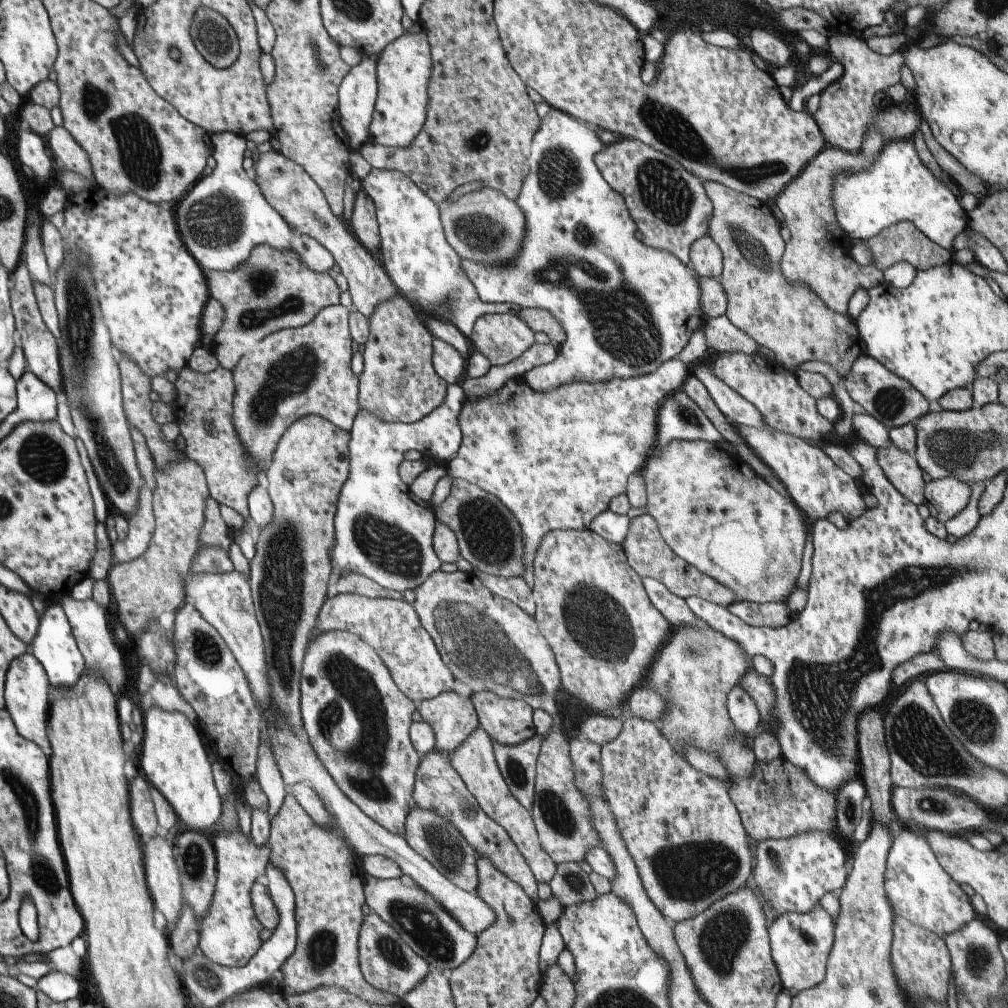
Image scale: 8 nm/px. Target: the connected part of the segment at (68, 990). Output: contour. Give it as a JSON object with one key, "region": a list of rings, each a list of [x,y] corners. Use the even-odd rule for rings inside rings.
{"region":[[[55,968],[49,969],[37,981],[38,989],[43,991],[52,1001],[66,1001],[78,997],[79,984],[75,976]]]}

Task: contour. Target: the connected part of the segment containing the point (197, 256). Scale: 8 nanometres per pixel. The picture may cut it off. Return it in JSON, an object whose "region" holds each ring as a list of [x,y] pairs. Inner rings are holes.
{"region":[[[220,132],[210,135],[212,153],[215,159],[215,167],[207,176],[202,175],[189,188],[181,198],[179,206],[174,211],[174,219],[185,248],[194,258],[194,261],[205,271],[229,271],[244,265],[249,258],[250,250],[257,245],[267,245],[276,251],[288,251],[297,255],[309,270],[314,273],[326,273],[333,266],[334,260],[329,251],[321,242],[313,240],[310,236],[298,233],[292,229],[277,211],[269,206],[269,203],[259,192],[253,179],[249,179],[241,167],[243,152],[245,152],[245,138],[238,134]]]}

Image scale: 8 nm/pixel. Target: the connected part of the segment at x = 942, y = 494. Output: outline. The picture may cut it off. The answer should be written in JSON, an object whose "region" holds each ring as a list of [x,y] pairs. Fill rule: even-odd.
{"region":[[[943,477],[926,482],[923,494],[930,516],[945,524],[968,504],[970,490],[966,482]]]}

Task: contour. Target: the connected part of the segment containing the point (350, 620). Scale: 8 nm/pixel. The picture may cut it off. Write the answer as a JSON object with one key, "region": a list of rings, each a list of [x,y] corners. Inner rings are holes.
{"region":[[[337,593],[331,598],[325,598],[316,622],[320,634],[345,631],[358,636],[370,646],[387,667],[397,688],[415,705],[441,692],[460,691],[432,638],[421,626],[415,609],[403,598],[370,599],[360,594]]]}

